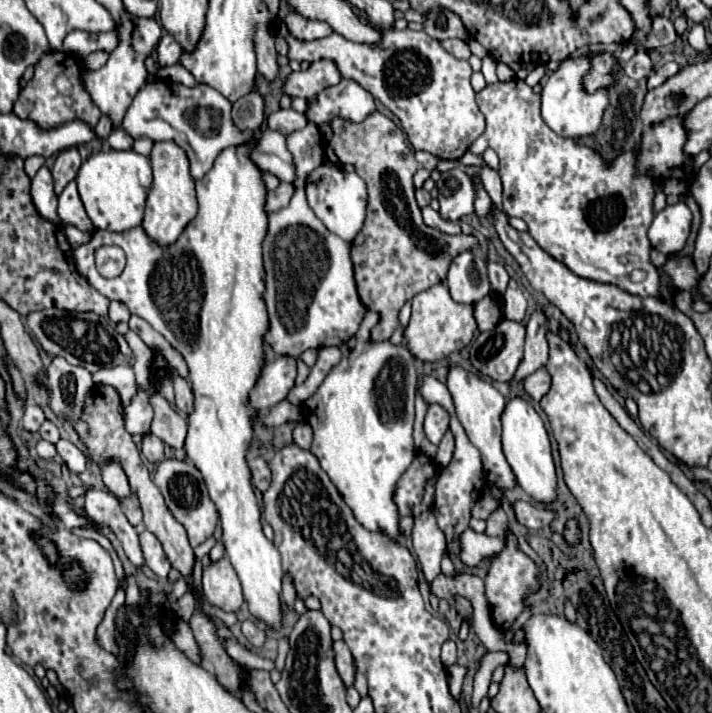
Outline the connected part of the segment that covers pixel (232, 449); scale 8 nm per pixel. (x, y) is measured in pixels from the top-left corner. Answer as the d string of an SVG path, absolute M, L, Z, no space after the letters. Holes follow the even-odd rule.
M236 146L236 148L226 148L222 150L222 154L216 158L212 170L196 180L196 194L198 194L198 214L196 218L184 228L184 232L178 236L178 240L174 244L168 244L168 246L160 246L156 240L152 240L142 226L136 226L136 228L130 228L130 230L124 230L124 232L106 232L106 230L96 230L92 240L86 244L86 246L78 247L78 250L74 250L74 262L76 262L76 268L78 272L96 288L100 290L104 296L108 296L110 300L120 300L128 306L128 310L136 316L140 316L142 320L146 320L156 332L160 332L182 356L184 360L188 362L188 368L190 368L190 382L192 382L192 392L194 392L194 412L188 416L188 436L186 436L186 444L184 444L184 450L188 454L188 458L196 464L196 468L202 472L204 476L204 482L208 486L208 492L210 492L210 498L212 502L216 504L218 512L220 512L220 522L222 522L222 530L224 530L224 536L222 536L222 542L226 546L226 556L228 560L232 562L238 578L240 578L240 584L242 584L242 590L244 590L244 598L250 606L250 612L252 616L260 618L262 622L278 628L280 626L280 590L282 590L282 566L280 566L280 554L278 550L274 548L274 544L262 534L262 524L260 524L260 506L258 506L258 500L254 496L254 486L250 484L250 470L248 470L248 464L246 464L246 452L250 450L252 446L252 416L254 416L254 410L248 406L248 392L252 390L252 386L256 384L258 380L258 374L260 374L260 366L264 362L264 354L262 354L262 338L264 338L264 332L268 328L268 314L266 314L266 304L262 302L262 292L264 292L264 266L262 266L262 238L266 236L266 212L262 210L264 206L264 200L266 200L266 188L264 188L264 182L262 182L262 172L254 166L254 162L250 162L248 158L248 146ZM102 244L116 244L120 246L126 256L128 256L128 264L124 268L124 272L120 274L120 278L104 278L97 272L95 265L94 251L98 246Z

